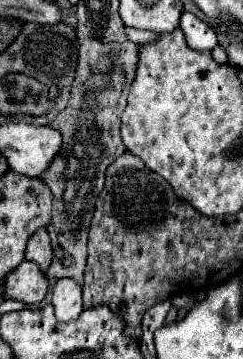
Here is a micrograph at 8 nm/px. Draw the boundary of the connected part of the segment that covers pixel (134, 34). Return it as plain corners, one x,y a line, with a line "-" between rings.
125,27
124,33
126,37
134,43
151,43
160,36
151,31
137,30
129,27

